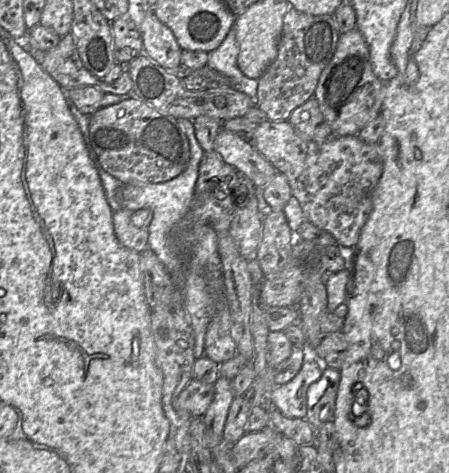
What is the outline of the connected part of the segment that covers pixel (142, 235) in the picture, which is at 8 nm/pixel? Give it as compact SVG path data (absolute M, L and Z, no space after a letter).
M120 209L113 212L113 226L117 240L121 245L142 253L148 249L148 228L138 228L131 222L133 211Z

